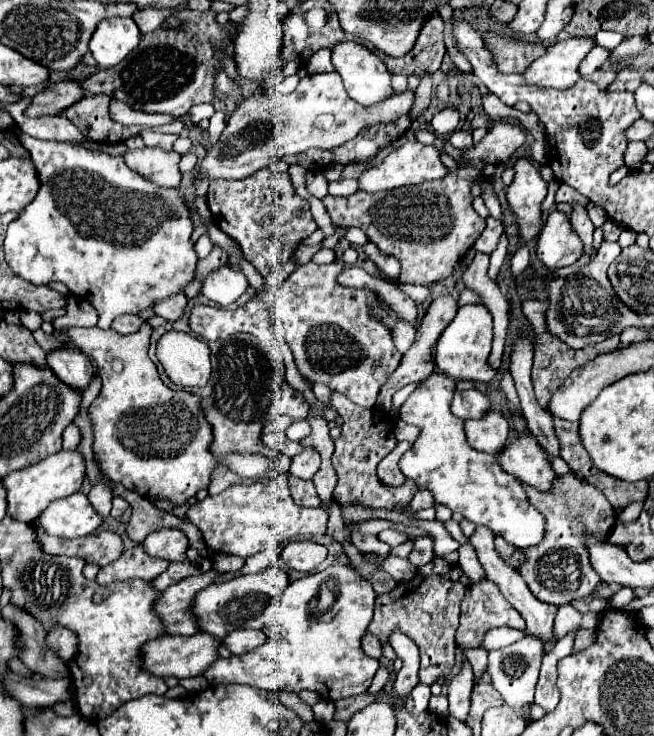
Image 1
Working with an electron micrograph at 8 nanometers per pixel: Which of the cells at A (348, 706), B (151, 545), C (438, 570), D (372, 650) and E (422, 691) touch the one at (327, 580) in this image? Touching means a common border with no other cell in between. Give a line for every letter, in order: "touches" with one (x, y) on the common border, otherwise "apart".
A: touches (351, 696)
B: apart
C: touches (372, 614)
D: touches (364, 651)
E: apart

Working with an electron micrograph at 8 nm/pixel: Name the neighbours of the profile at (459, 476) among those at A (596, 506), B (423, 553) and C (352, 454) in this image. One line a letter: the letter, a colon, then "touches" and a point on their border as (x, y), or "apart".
A: touches (540, 512)
B: apart
C: touches (413, 481)

